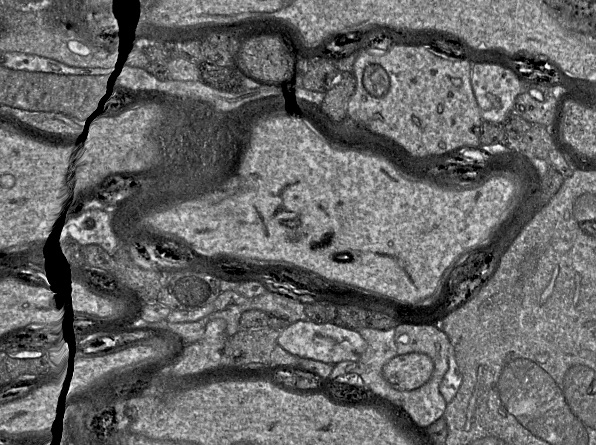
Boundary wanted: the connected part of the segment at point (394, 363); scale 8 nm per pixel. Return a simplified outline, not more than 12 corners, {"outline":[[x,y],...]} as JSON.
{"outline":[[423,353],[397,355],[382,369],[395,389],[410,391],[432,376]]}

